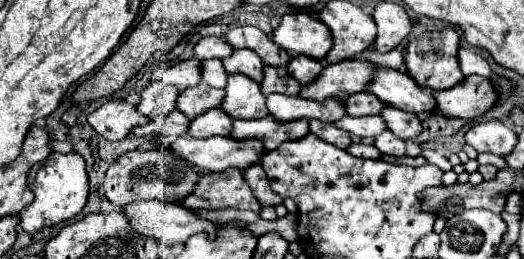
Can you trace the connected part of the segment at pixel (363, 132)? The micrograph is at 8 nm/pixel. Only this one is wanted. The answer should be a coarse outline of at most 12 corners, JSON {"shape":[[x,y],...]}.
{"shape":[[381,116],[335,122],[355,138],[377,136],[385,130]]}

